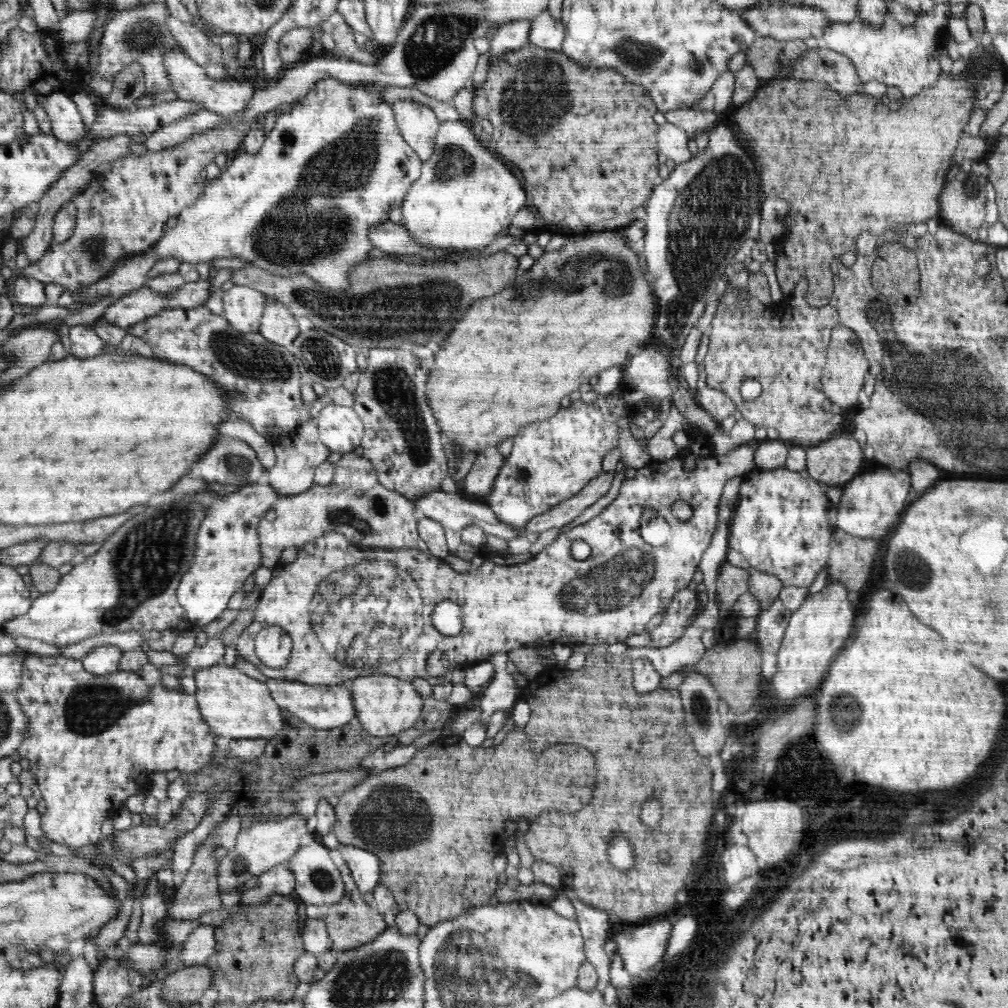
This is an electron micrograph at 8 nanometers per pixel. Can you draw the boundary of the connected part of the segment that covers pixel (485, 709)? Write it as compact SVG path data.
M498 652L489 658L494 665L495 673L492 680L483 688L479 695L482 718L480 721L487 728L490 716L497 710L509 712L521 698L519 688L514 683L518 679L506 669L507 653Z

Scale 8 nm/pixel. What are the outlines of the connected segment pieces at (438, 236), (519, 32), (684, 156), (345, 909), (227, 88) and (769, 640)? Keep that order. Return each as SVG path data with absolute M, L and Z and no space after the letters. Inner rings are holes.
M448 120L440 122L434 154L423 162L421 176L412 182L412 187L404 194L404 202L400 204L403 216L401 224L421 246L452 249L454 252L480 250L490 245L504 228L510 226L513 216L525 208L526 202L528 195L515 174L480 146L470 127L462 121Z
M520 19L504 23L490 40L488 68L504 53L518 50L528 44L530 26L532 26L532 19Z
M662 124L657 131L658 151L665 154L676 165L689 162L693 158L688 150L688 134L678 126Z
M339 861L338 863L346 894L344 894L340 902L329 905L325 925L327 926L332 948L337 952L341 952L372 942L378 934L384 932L387 925L384 921L384 915L375 910L373 905L369 905L364 901L362 892L358 890L358 885L356 885L356 881L351 876L348 863L346 861Z
M182 49L166 50L163 54L163 62L169 76L171 90L176 92L180 101L192 101L200 103L204 109L216 112L221 116L234 116L242 114L248 102L252 100L254 89L248 81L238 83L236 80L217 81L206 75L204 66L192 60Z
M778 598L767 610L761 611L757 616L754 641L762 653L764 662L762 676L764 678L770 679L777 672L776 656L782 645L782 638L784 638L784 632L786 632L786 626L788 626L792 613Z

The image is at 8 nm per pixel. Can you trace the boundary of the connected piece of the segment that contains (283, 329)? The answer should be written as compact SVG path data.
M268 297L259 332L268 341L288 347L298 336L299 329L295 316L276 298Z

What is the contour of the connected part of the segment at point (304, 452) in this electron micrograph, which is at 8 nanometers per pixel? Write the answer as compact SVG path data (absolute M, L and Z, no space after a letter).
M298 436L274 443L276 464L269 468L264 481L272 485L282 495L297 495L315 484L315 468L327 462L330 449L317 440L315 443L303 442Z

